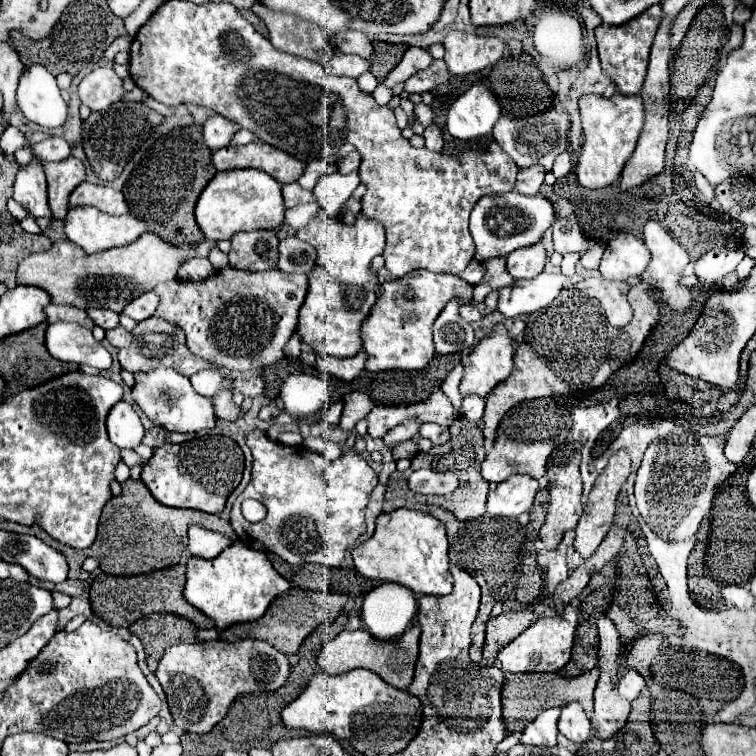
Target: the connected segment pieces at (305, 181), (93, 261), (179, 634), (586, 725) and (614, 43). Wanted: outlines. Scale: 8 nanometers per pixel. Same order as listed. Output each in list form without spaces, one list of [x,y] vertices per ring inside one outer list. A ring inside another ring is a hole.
[[[311,160],[311,162],[307,164],[303,176],[301,176],[297,182],[299,182],[303,188],[313,190],[315,184],[319,182],[319,178],[323,178],[325,174],[331,174],[331,172],[335,172],[335,170],[337,170],[337,166],[331,164],[331,162],[327,162],[327,160]]]
[[[153,232],[141,234],[133,244],[111,248],[99,254],[85,254],[71,240],[55,242],[51,250],[27,256],[17,268],[19,284],[33,284],[45,288],[51,294],[55,304],[71,304],[77,308],[91,308],[95,300],[97,306],[109,308],[113,312],[121,312],[131,300],[153,290],[159,282],[175,280],[177,270],[183,262],[197,256],[197,244],[167,244]],[[59,244],[69,244],[63,250]]]
[[[159,612],[159,614],[149,614],[137,622],[133,622],[129,626],[129,630],[139,636],[139,640],[145,646],[147,652],[147,664],[149,668],[155,672],[157,664],[163,656],[163,652],[177,642],[197,642],[197,628],[177,616],[177,614],[167,614],[167,612]]]
[[[567,704],[559,716],[559,732],[573,742],[587,742],[591,738],[591,722],[581,704]]]
[[[655,4],[647,12],[639,14],[635,20],[621,24],[619,28],[611,28],[607,24],[601,24],[595,28],[597,50],[599,50],[599,60],[601,60],[603,72],[617,84],[621,94],[639,94],[641,84],[647,74],[649,50],[651,50],[651,44],[653,44],[653,38],[655,38],[661,18],[663,18],[661,4]]]

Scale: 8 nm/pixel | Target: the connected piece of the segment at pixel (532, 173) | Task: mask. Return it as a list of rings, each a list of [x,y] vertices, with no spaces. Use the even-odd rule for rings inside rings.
[[[531,166],[531,168],[519,170],[517,182],[515,182],[515,192],[523,194],[523,196],[535,196],[543,184],[543,176],[545,176],[543,166]]]

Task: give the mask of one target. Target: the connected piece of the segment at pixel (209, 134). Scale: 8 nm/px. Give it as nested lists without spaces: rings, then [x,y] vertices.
[[[213,114],[213,116],[205,122],[205,126],[203,126],[203,138],[205,138],[207,148],[211,148],[211,150],[215,152],[215,150],[227,146],[237,130],[241,130],[239,124],[227,120],[225,116]]]

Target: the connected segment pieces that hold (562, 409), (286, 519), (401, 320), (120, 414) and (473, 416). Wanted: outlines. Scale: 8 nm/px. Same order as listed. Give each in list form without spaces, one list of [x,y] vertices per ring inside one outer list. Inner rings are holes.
[[[553,396],[553,398],[539,398],[539,400],[525,400],[523,404],[515,406],[515,410],[509,410],[497,430],[497,438],[493,442],[491,452],[485,456],[485,462],[481,466],[483,478],[487,482],[503,482],[513,474],[529,474],[533,478],[541,478],[545,474],[545,464],[553,448],[563,444],[567,440],[567,434],[571,430],[569,424],[569,400],[567,396]]]
[[[251,430],[247,434],[247,446],[253,454],[253,474],[249,486],[237,496],[231,510],[231,526],[239,540],[249,548],[273,552],[285,562],[299,566],[303,562],[315,562],[323,566],[337,568],[345,558],[345,550],[365,532],[365,508],[371,496],[371,490],[377,486],[377,474],[367,464],[367,460],[355,452],[347,452],[341,458],[329,462],[321,454],[307,450],[305,446],[283,446],[281,442],[271,440],[265,430]],[[325,472],[325,478],[319,476]],[[245,498],[255,498],[267,508],[267,516],[261,522],[247,522],[241,514],[241,502]]]
[[[415,270],[399,280],[383,282],[381,296],[371,308],[371,316],[367,316],[361,326],[363,350],[367,352],[365,370],[423,370],[435,354],[431,338],[435,316],[439,316],[451,296],[461,296],[463,304],[469,304],[471,294],[473,286],[459,276],[427,270]]]
[[[119,400],[109,410],[107,430],[111,442],[119,448],[135,448],[143,440],[143,424],[133,406],[125,400]]]
[[[465,396],[463,406],[461,406],[461,416],[465,416],[471,422],[481,420],[483,416],[483,408],[485,408],[485,400],[481,396]]]

